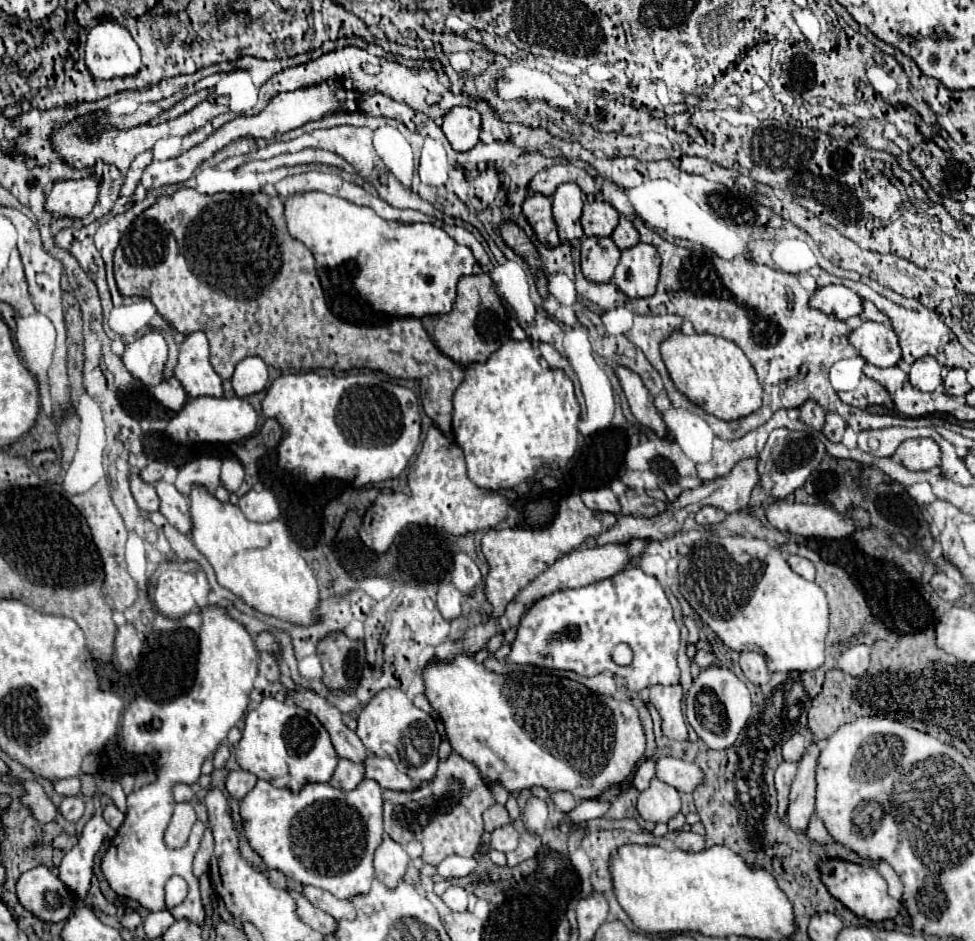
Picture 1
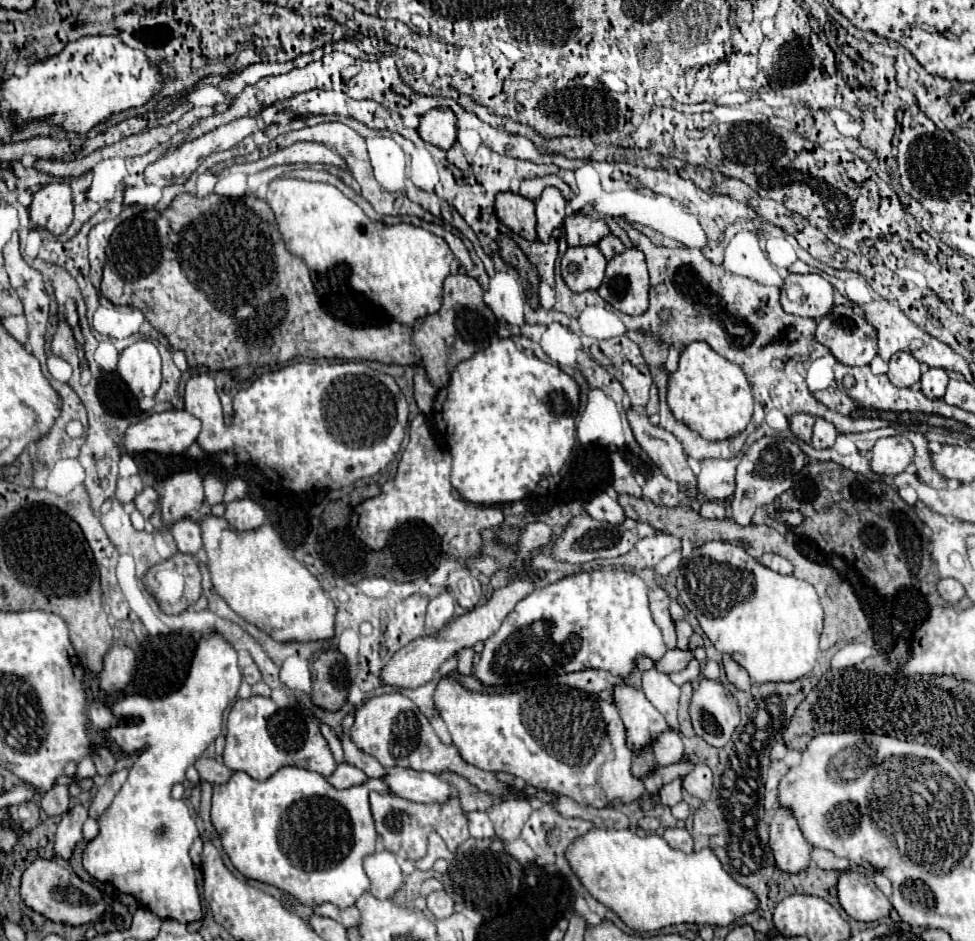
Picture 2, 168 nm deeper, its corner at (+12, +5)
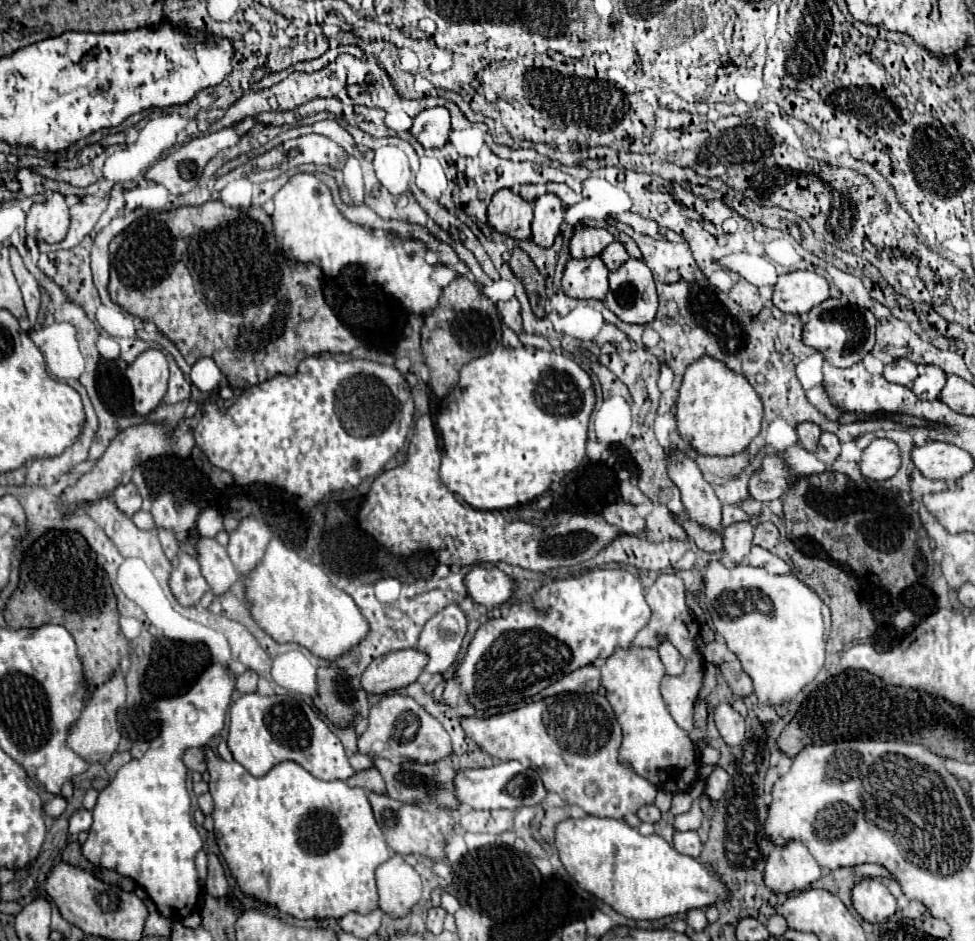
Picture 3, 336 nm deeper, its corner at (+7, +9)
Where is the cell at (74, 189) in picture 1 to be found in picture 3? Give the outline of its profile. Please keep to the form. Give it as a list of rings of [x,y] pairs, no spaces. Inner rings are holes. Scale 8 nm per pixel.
[[[53,193],[49,201],[35,203],[27,213],[25,231],[29,237],[45,243],[59,243],[69,229],[69,207],[61,193]]]

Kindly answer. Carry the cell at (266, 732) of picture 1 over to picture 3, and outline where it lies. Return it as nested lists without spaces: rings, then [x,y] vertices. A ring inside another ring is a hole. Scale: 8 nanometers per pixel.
[[[241,695],[229,711],[227,745],[233,759],[255,777],[265,775],[273,765],[281,761],[295,761],[313,777],[323,781],[347,781],[357,773],[353,767],[349,767],[349,759],[337,735],[331,733],[331,729],[317,717],[317,713],[309,705],[293,699],[291,695]]]

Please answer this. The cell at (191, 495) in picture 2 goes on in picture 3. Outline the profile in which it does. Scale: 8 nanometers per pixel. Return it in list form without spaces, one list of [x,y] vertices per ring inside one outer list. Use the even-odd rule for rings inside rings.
[[[159,529],[159,541],[161,541],[161,545],[163,545],[163,551],[165,551],[167,559],[173,561],[173,559],[177,557],[177,551],[179,551],[173,533],[169,533],[169,531],[165,531],[165,529]]]

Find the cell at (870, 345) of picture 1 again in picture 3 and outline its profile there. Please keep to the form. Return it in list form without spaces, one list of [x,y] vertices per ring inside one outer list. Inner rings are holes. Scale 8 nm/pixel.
[[[827,299],[809,311],[809,319],[803,325],[803,343],[817,349],[825,361],[835,367],[851,367],[859,363],[875,345],[875,317],[867,309]]]

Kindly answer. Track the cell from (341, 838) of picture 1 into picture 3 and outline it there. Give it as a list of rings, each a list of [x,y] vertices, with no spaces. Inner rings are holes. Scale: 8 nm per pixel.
[[[203,747],[203,753],[211,773],[209,791],[215,803],[215,839],[245,897],[277,907],[279,913],[295,919],[341,919],[351,911],[365,915],[379,907],[375,869],[391,853],[373,817],[365,789],[349,787],[345,781],[315,779],[293,761],[275,765],[263,777],[253,777],[239,763],[217,759],[211,747]]]

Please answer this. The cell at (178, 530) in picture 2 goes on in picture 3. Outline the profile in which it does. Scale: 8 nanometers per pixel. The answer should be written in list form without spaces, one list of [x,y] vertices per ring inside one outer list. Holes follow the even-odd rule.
[[[201,537],[195,543],[195,549],[199,553],[199,563],[203,577],[207,579],[211,591],[215,595],[223,595],[231,591],[231,587],[239,581],[237,571],[233,569],[233,563],[225,551],[223,545],[219,545],[215,539]]]

